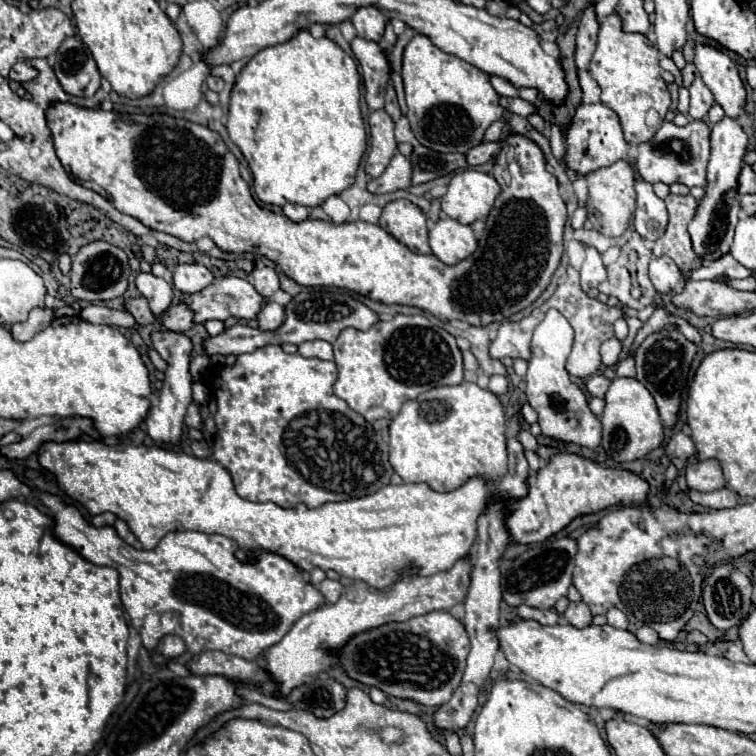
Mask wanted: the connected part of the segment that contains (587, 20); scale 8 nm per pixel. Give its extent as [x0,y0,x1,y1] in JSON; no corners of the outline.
[575,6,599,70]

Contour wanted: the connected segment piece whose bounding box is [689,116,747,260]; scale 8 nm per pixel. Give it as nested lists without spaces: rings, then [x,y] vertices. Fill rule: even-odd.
[[[725,116],[721,122],[711,124],[711,158],[707,168],[707,186],[705,198],[699,200],[699,208],[695,218],[689,224],[689,234],[693,240],[693,248],[703,260],[715,260],[729,252],[733,230],[737,224],[739,214],[739,200],[737,200],[737,176],[743,168],[743,154],[747,148],[747,134],[743,132],[737,118]]]

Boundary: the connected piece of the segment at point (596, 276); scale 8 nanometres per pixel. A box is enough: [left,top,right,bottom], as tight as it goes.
[581,248,607,292]

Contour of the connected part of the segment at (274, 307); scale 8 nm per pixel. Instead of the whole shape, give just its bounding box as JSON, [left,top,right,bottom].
[257,300,285,330]

